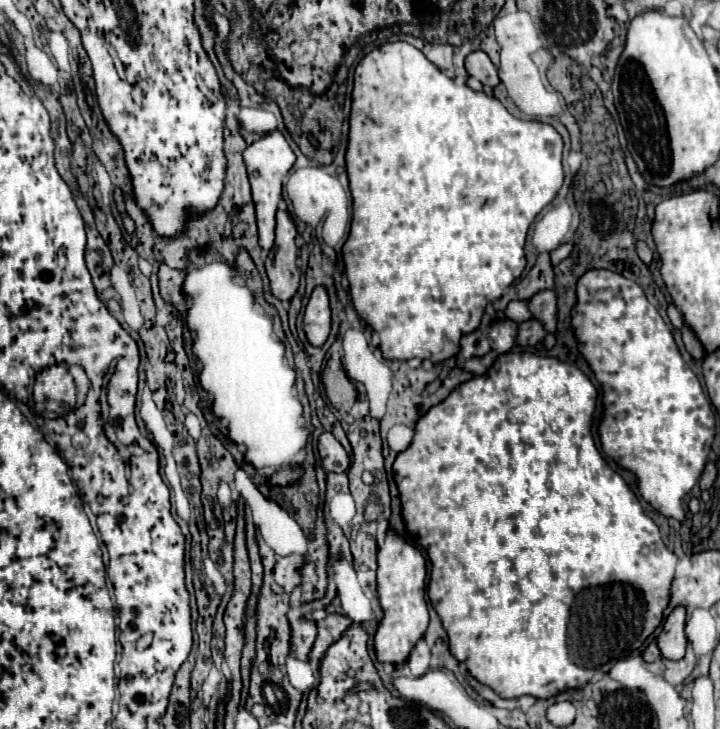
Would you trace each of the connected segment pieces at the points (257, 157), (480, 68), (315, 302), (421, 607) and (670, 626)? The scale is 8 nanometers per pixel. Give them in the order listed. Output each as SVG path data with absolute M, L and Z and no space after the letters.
M280 130L264 134L260 140L252 142L244 150L244 164L248 168L248 178L252 186L252 200L256 204L256 218L258 218L258 232L260 232L260 246L264 252L268 252L274 246L274 226L276 226L276 208L282 200L282 180L288 174L288 170L294 166L296 156L292 148L288 146L286 138Z
M478 50L478 52L470 52L466 56L466 70L470 76L474 76L476 80L480 80L484 86L498 86L498 70L492 64L492 60L488 58L486 52Z
M316 286L304 314L304 332L312 346L322 346L330 334L332 324L332 312L330 312L330 300L324 286Z
M388 528L384 544L378 550L378 598L384 608L384 620L374 636L374 648L380 662L402 662L428 628L426 606L426 558L408 544L396 530Z
M678 606L670 612L670 616L664 622L662 634L658 636L658 646L664 658L680 660L684 656L688 644L684 626L686 626L686 608Z

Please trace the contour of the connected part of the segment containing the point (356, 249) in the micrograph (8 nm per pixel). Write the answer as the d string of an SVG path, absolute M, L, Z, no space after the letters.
M388 42L374 48L368 56L360 60L354 74L352 92L352 112L350 112L350 136L346 150L346 170L350 178L352 192L352 230L342 248L342 258L346 266L346 276L350 280L350 296L358 316L368 322L380 336L380 350L388 360L434 360L442 362L456 356L460 350L460 338L478 328L480 318L488 302L502 296L504 288L520 278L526 266L526 234L534 218L556 198L564 182L562 170L562 136L550 124L514 118L498 98L484 92L476 92L466 84L456 84L440 68L436 68L418 48L408 42Z

